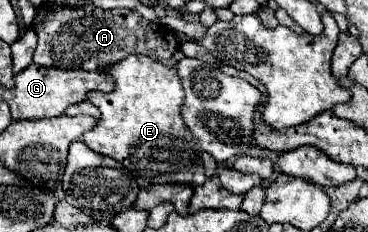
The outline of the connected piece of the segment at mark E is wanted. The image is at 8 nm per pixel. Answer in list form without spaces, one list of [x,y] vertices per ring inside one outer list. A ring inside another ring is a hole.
[[[130,55],[124,61],[106,67],[106,71],[114,77],[116,89],[112,93],[88,93],[86,99],[100,109],[102,117],[98,125],[82,137],[82,141],[92,151],[120,161],[128,171],[136,171],[140,187],[154,183],[202,185],[206,177],[200,145],[180,113],[184,89],[174,67],[162,65],[146,55]]]

